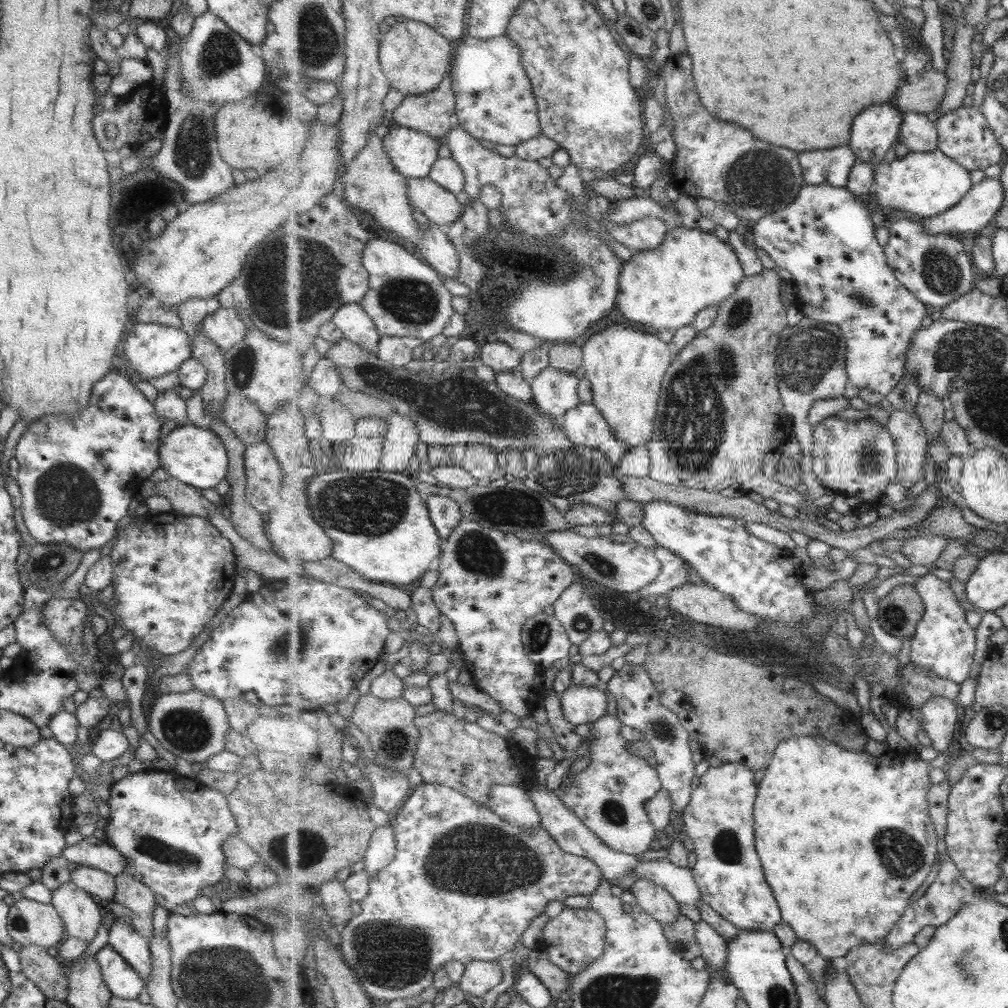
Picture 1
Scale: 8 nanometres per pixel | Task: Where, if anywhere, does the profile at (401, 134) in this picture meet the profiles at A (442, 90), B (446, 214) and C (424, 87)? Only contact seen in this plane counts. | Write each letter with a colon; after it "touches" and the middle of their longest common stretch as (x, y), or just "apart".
A: touches (420, 130)
B: touches (418, 177)
C: apart

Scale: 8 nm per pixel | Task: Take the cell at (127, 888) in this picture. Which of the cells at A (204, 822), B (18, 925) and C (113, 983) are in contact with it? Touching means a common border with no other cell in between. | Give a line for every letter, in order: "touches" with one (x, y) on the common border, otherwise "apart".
A: touches (142, 883)
B: apart
C: apart

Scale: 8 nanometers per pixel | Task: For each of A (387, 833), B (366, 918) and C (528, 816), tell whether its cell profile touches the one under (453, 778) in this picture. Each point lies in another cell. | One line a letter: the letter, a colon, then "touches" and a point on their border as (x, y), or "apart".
A: apart
B: touches (456, 790)
C: touches (494, 786)

